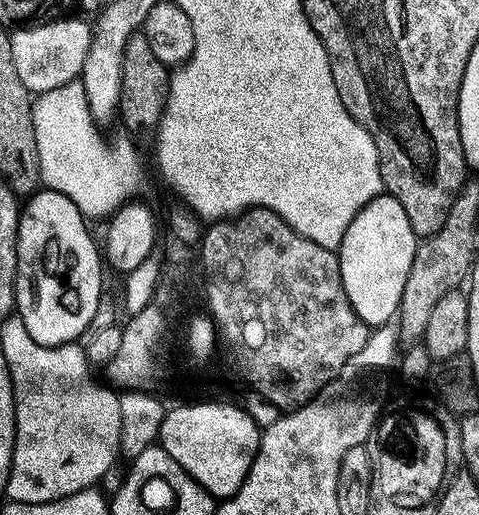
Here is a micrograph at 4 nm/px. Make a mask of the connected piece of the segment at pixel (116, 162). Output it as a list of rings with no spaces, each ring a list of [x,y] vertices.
[[[83,84],[66,85],[57,91],[42,94],[34,102],[37,149],[41,159],[42,184],[48,189],[63,193],[82,211],[88,219],[94,217],[110,218],[124,205],[134,202],[143,189],[143,161],[131,141],[119,141],[116,145],[107,145],[102,137],[100,126],[95,124],[91,114],[87,91]]]

